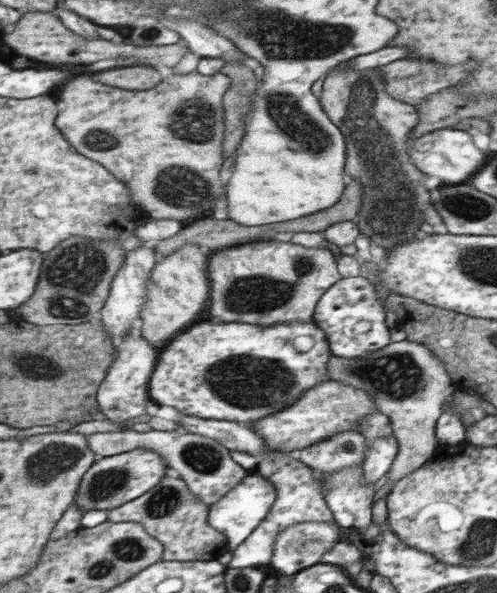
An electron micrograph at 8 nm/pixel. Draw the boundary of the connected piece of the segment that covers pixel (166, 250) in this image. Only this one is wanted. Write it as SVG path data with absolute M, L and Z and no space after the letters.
M199 220L192 222L191 226L185 226L179 229L177 234L153 243L155 255L157 258L169 256L175 252L179 246L185 244L195 244L203 246L203 249L209 248L213 253L217 248L229 248L253 240L261 240L265 232L273 232L273 224L267 226L239 226L231 220Z

